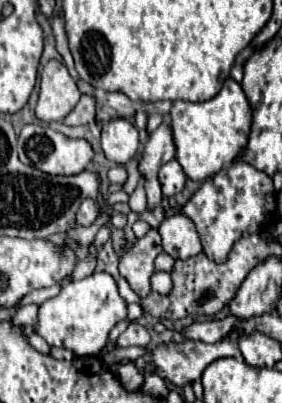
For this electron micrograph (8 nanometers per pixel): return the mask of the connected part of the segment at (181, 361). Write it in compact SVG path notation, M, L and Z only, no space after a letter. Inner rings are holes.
M234 329L234 331L230 331L224 339L216 341L216 343L182 341L182 343L158 345L152 353L146 353L144 357L136 359L136 365L138 365L140 371L142 371L144 365L146 365L146 361L152 361L152 365L156 367L156 371L158 371L164 379L172 381L176 387L184 387L186 383L200 379L202 371L204 371L212 361L216 361L216 359L220 359L220 357L236 357L236 359L242 359L242 353L240 353L240 349L238 349L238 333L240 333L240 329Z

